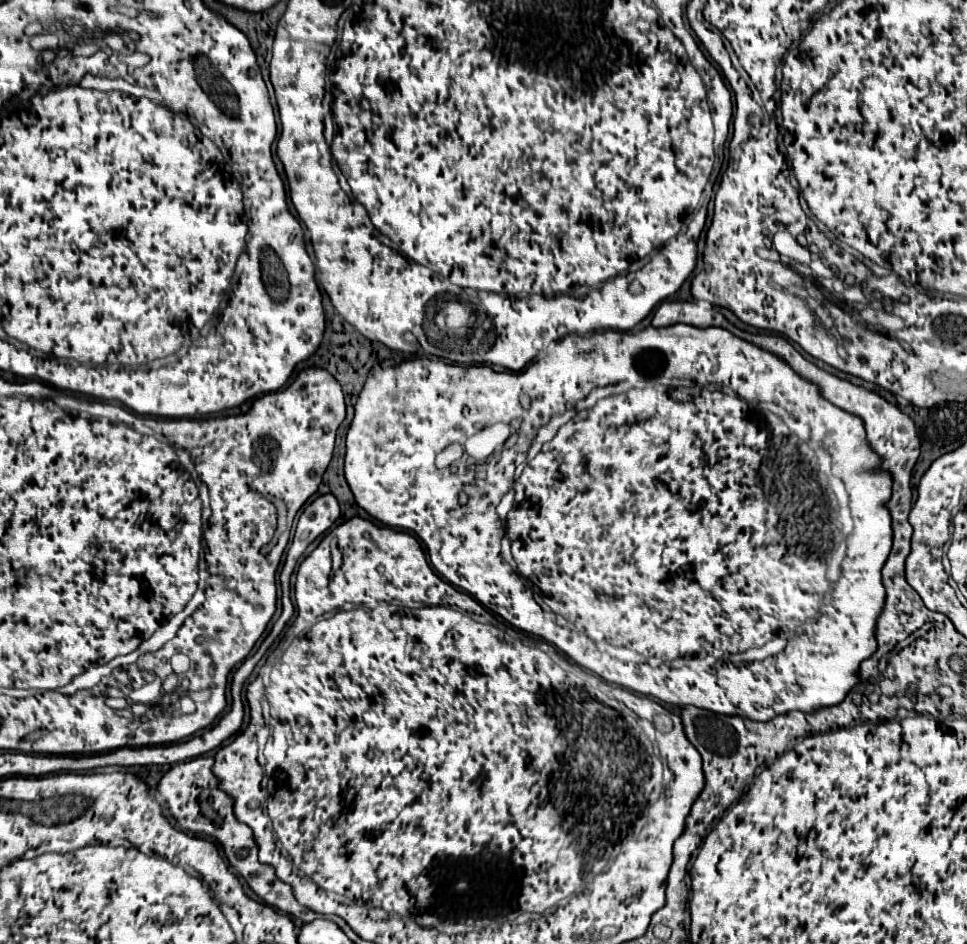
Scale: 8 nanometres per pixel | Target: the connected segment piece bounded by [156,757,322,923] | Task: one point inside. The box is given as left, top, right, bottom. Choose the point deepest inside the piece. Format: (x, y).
(190, 790)

